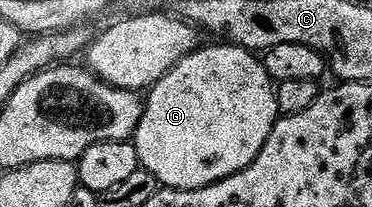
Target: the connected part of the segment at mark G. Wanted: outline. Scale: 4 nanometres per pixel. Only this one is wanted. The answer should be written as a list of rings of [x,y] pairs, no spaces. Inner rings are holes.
[[[206,45],[188,54],[151,87],[144,99],[145,111],[135,135],[139,160],[162,187],[170,190],[198,190],[246,170],[263,152],[263,144],[267,144],[281,114],[275,83],[264,61],[242,46],[217,45],[221,46]]]

